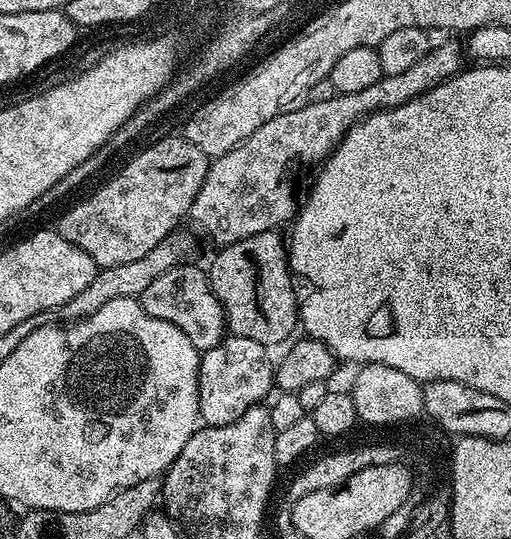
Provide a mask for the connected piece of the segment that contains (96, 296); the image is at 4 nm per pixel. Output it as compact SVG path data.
M184 230L171 232L166 238L162 238L162 242L158 242L158 246L154 246L154 250L148 251L142 258L138 258L134 262L121 262L119 266L99 269L96 277L90 282L90 286L86 286L86 290L82 290L82 294L70 298L70 302L64 304L63 311L68 312L69 321L75 322L85 320L90 314L102 310L102 306L114 298L139 298L154 278L161 277L172 267L184 264L189 259L188 255L191 252L192 240L184 233Z

